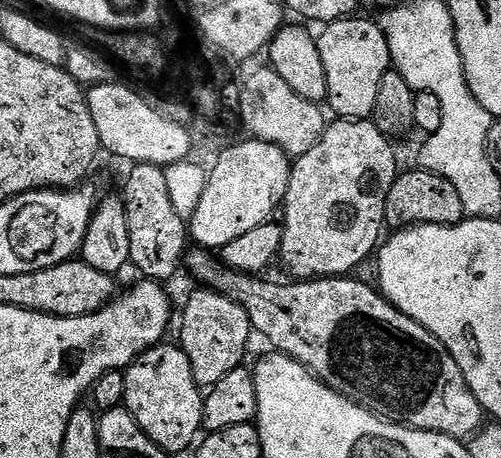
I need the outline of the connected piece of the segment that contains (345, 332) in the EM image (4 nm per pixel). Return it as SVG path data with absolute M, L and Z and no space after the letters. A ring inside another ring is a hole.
M198 247L188 248L185 254L185 269L191 272L191 277L202 288L211 289L214 293L225 295L229 299L236 301L242 305L243 310L249 315L251 320L251 328L256 334L259 333L272 346L274 352L281 353L285 357L292 357L297 363L301 363L310 371L312 377L318 377L324 385L327 385L333 391L340 393L345 399L349 399L354 405L361 409L368 409L370 413L377 417L382 417L388 423L396 425L405 425L409 429L420 429L421 431L433 431L434 433L444 433L456 439L470 439L484 428L485 410L479 404L479 400L469 391L469 387L465 383L465 379L461 375L461 367L457 367L455 360L448 355L447 350L443 348L443 344L437 340L431 332L425 327L421 327L421 323L417 323L413 319L409 319L409 315L400 313L396 305L391 304L382 292L374 284L366 285L363 281L354 281L356 278L351 275L342 277L321 277L318 279L299 279L295 285L274 285L271 281L263 281L267 279L256 279L254 276L240 273L237 269L230 269L224 265L222 260L214 252L201 249Z

